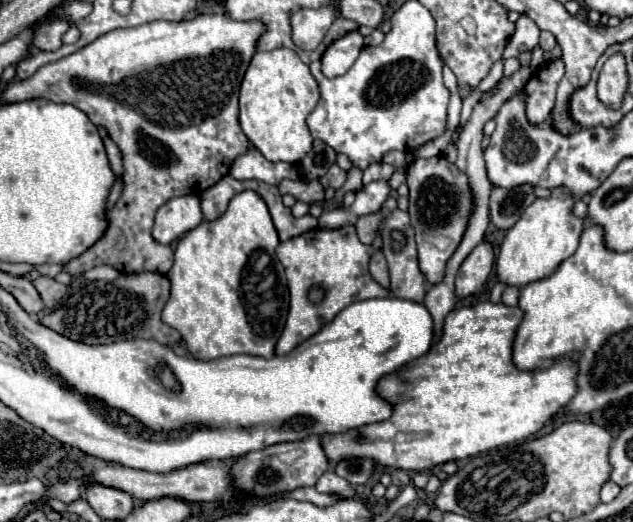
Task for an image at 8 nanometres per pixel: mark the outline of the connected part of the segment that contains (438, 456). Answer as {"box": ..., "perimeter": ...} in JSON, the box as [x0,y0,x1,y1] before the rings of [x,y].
{"box":[322,302,578,472],"perimeter":[[[480,302],[474,306],[462,306],[462,308],[454,308],[448,318],[446,318],[446,326],[444,326],[444,334],[440,338],[438,344],[434,344],[430,348],[430,352],[418,360],[414,360],[410,366],[406,366],[404,370],[400,370],[398,374],[392,376],[384,376],[378,384],[378,394],[382,398],[386,398],[388,402],[394,404],[394,414],[390,420],[384,422],[376,422],[370,426],[360,426],[358,430],[348,430],[346,434],[336,434],[336,436],[324,436],[322,446],[326,450],[328,460],[334,464],[338,462],[338,458],[374,458],[374,462],[378,462],[378,466],[394,466],[394,468],[402,468],[402,470],[412,470],[412,472],[424,472],[424,470],[432,470],[438,464],[444,462],[458,462],[458,460],[466,460],[468,456],[474,456],[478,452],[496,448],[496,446],[504,446],[504,444],[512,444],[524,438],[534,436],[536,432],[540,432],[578,392],[578,360],[570,360],[570,358],[560,358],[556,360],[550,368],[546,370],[518,370],[514,360],[512,360],[512,344],[514,344],[514,336],[516,330],[520,326],[520,322],[524,320],[524,312],[518,306],[506,306],[506,304],[494,304],[494,302]]]}

